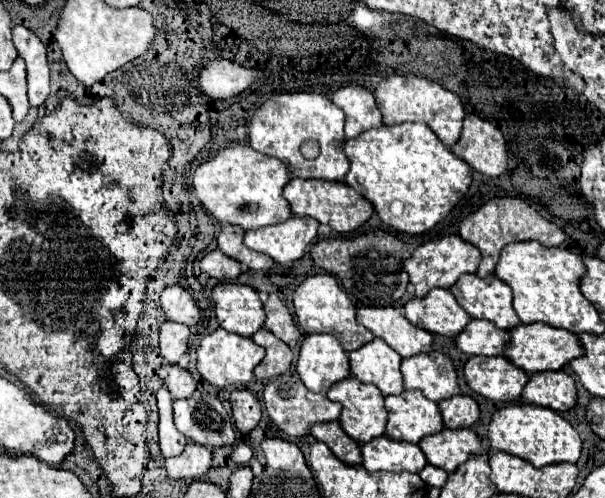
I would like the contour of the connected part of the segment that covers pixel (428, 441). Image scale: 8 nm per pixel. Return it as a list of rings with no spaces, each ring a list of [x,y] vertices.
[[[443,428],[437,434],[425,436],[419,442],[419,448],[427,456],[427,462],[445,470],[455,472],[457,466],[467,462],[475,454],[483,454],[481,438],[473,430],[449,430]]]

